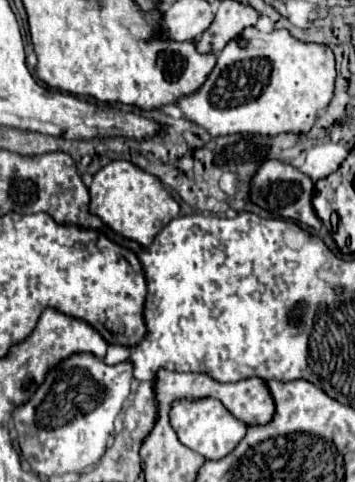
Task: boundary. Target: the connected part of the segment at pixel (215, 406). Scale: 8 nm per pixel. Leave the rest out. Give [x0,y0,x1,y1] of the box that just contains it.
[171,399,247,461]

